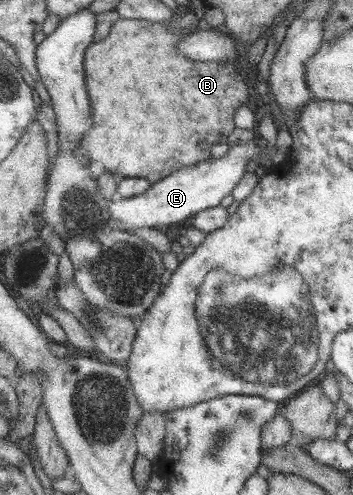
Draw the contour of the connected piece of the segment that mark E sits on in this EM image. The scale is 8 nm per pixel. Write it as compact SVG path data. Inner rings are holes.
M256 134L250 141L240 141L238 145L228 147L227 153L219 159L207 157L205 161L181 167L167 177L151 182L149 189L133 197L122 197L117 202L109 201L107 204L109 220L115 219L117 223L121 223L122 228L151 227L163 230L168 225L192 218L203 209L219 205L219 201L231 193L246 172L247 160L258 157L257 139Z

